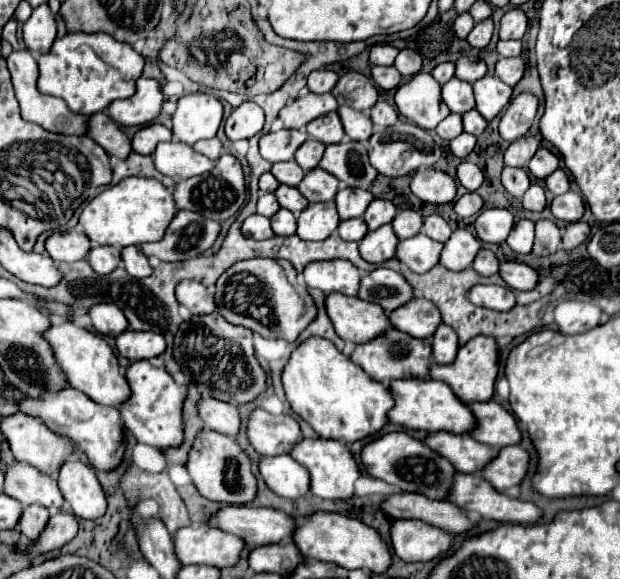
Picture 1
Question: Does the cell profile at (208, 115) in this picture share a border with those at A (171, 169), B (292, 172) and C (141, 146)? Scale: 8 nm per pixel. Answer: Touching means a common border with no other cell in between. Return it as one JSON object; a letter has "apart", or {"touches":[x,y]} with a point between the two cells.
{"A":{"touches":[182,142]},"B":"apart","C":{"touches":[172,132]}}

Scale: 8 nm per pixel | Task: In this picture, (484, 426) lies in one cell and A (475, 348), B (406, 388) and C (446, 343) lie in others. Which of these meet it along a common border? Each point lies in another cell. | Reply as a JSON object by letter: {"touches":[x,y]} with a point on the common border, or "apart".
{"A":{"touches":[481,401]},"B":{"touches":[474,419]},"C":"apart"}

